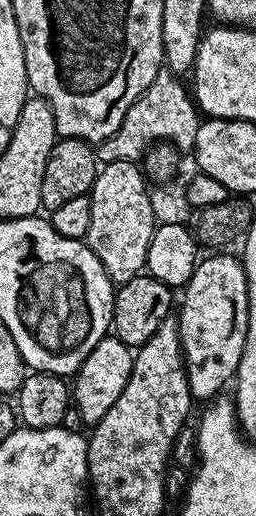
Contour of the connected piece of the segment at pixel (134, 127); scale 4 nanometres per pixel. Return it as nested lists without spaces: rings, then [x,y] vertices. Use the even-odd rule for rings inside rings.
[[[162,66],[157,71],[152,85],[133,102],[132,108],[128,109],[120,129],[95,148],[99,164],[111,163],[116,160],[137,162],[144,157],[150,146],[157,142],[169,141],[176,146],[179,152],[191,152],[202,119],[195,100],[181,83],[181,78],[169,67]]]

